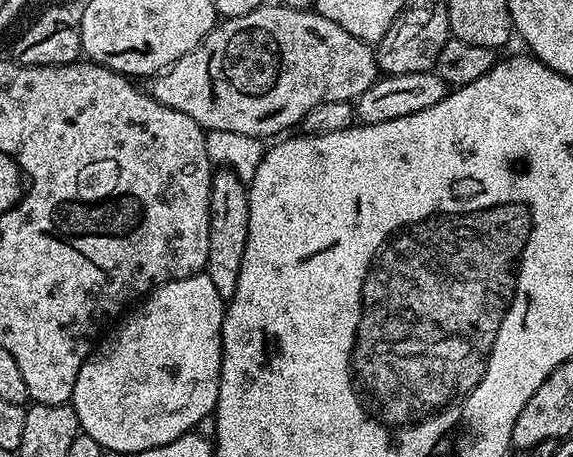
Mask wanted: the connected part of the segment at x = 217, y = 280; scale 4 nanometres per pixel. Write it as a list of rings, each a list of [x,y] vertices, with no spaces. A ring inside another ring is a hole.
[[[219,168],[211,176],[211,219],[209,220],[209,260],[205,273],[224,300],[235,295],[237,278],[241,276],[241,262],[245,256],[245,240],[249,240],[249,200],[247,186],[232,170]]]

